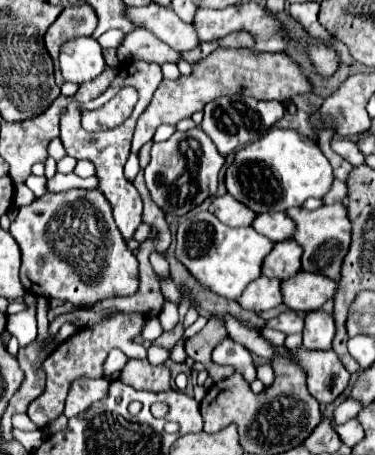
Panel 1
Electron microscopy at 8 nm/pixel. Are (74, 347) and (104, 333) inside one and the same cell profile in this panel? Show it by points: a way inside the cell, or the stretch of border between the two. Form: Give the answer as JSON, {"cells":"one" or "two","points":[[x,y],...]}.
{"cells":"one","points":[[93,346]]}

